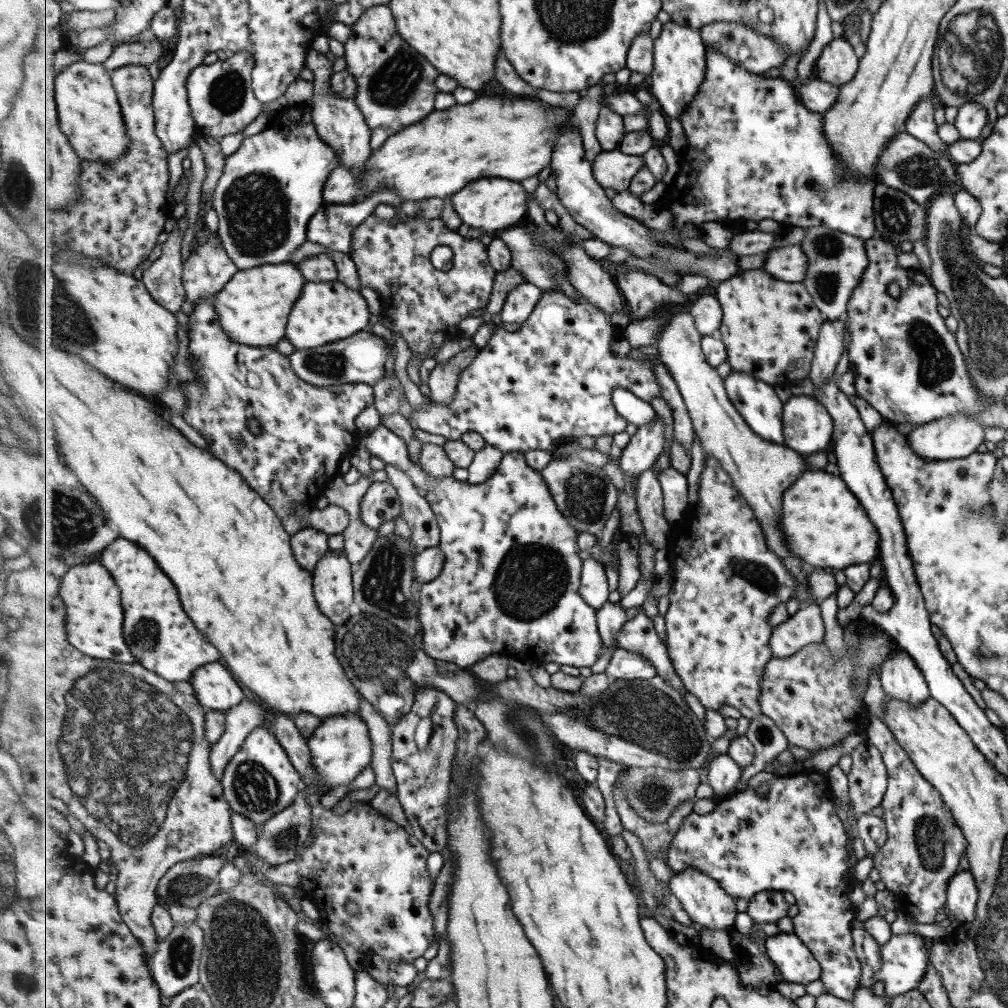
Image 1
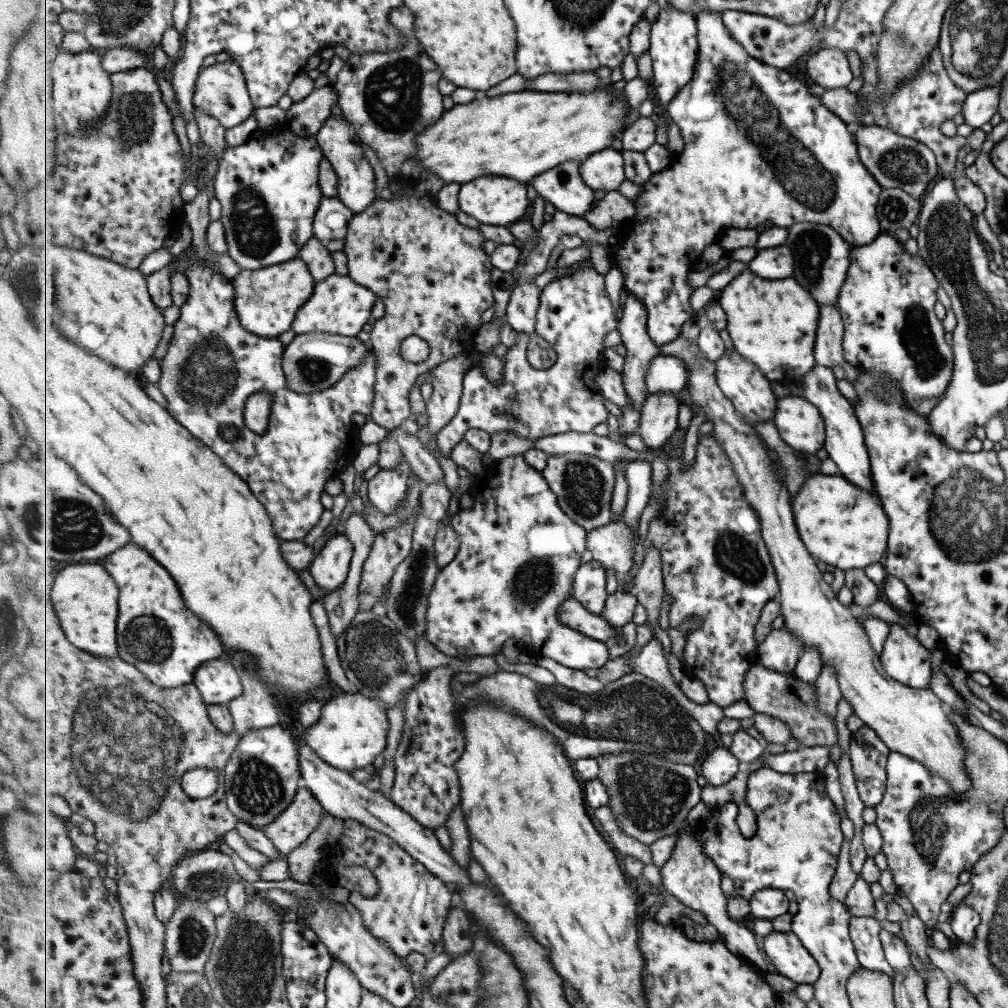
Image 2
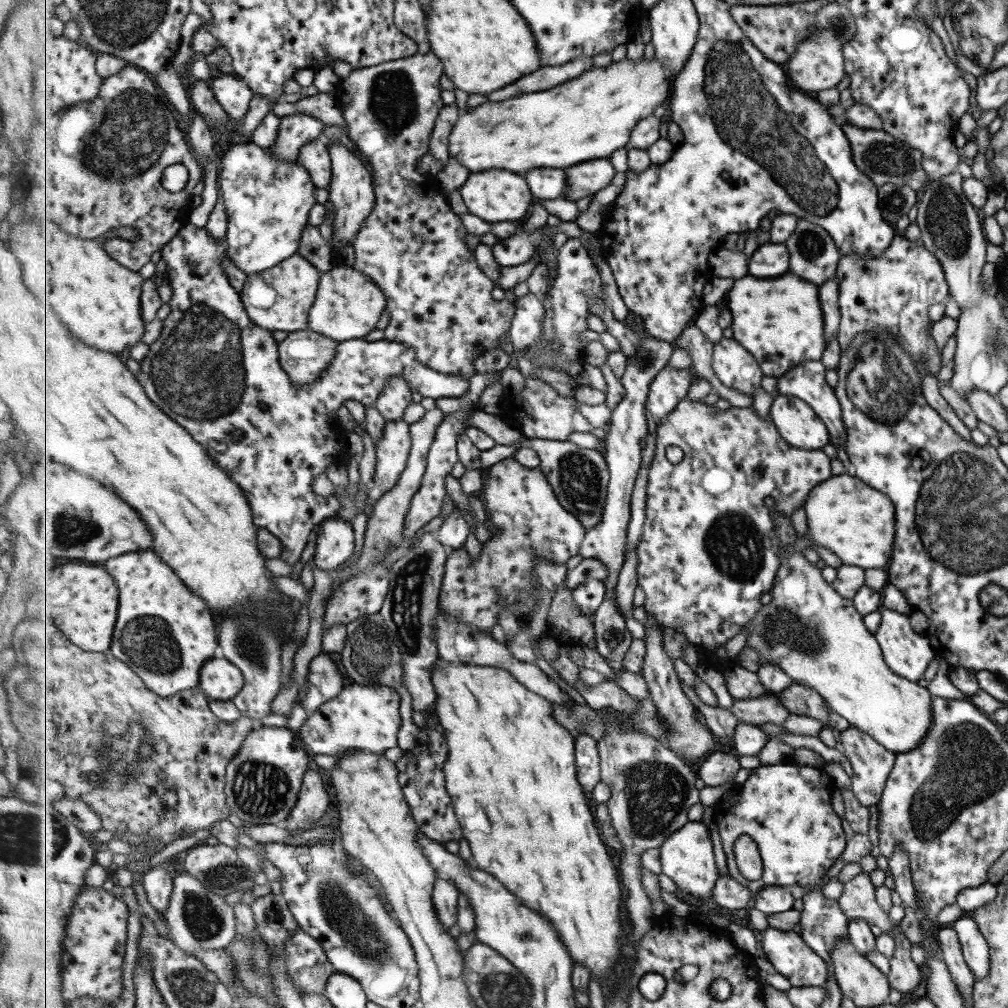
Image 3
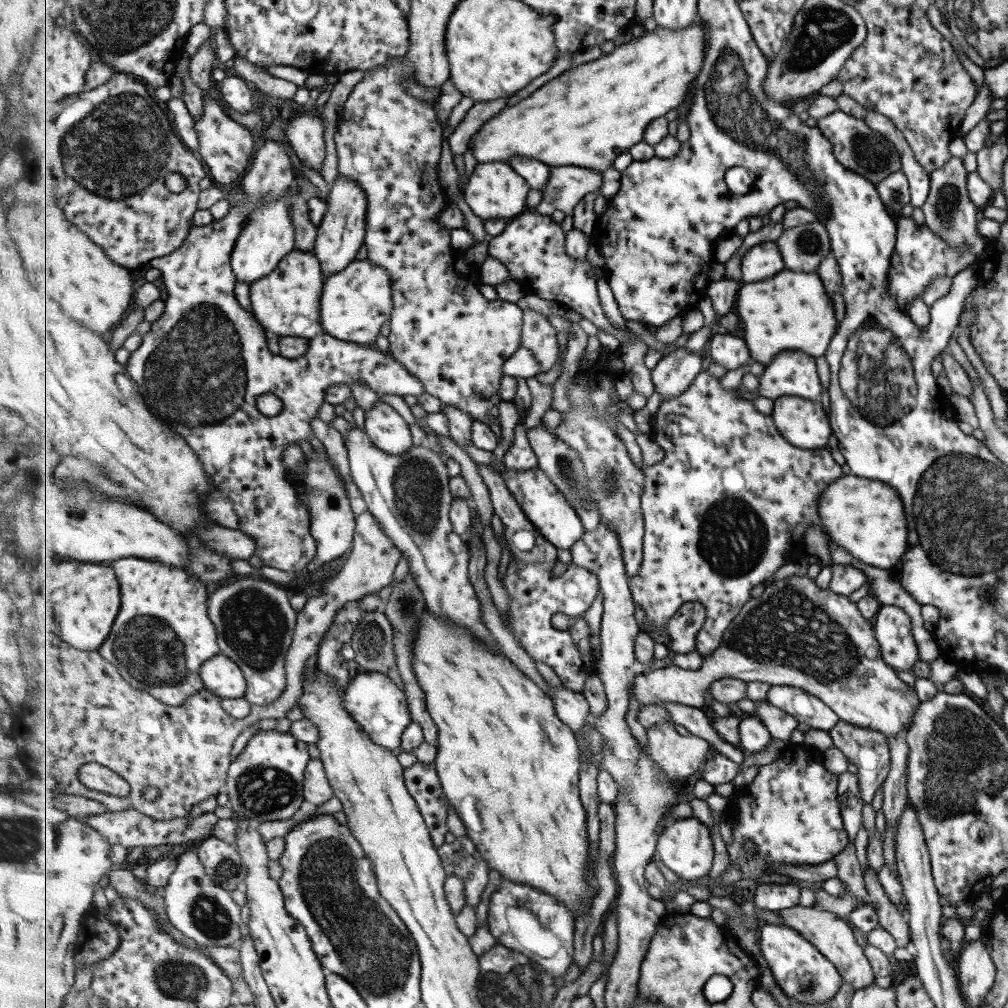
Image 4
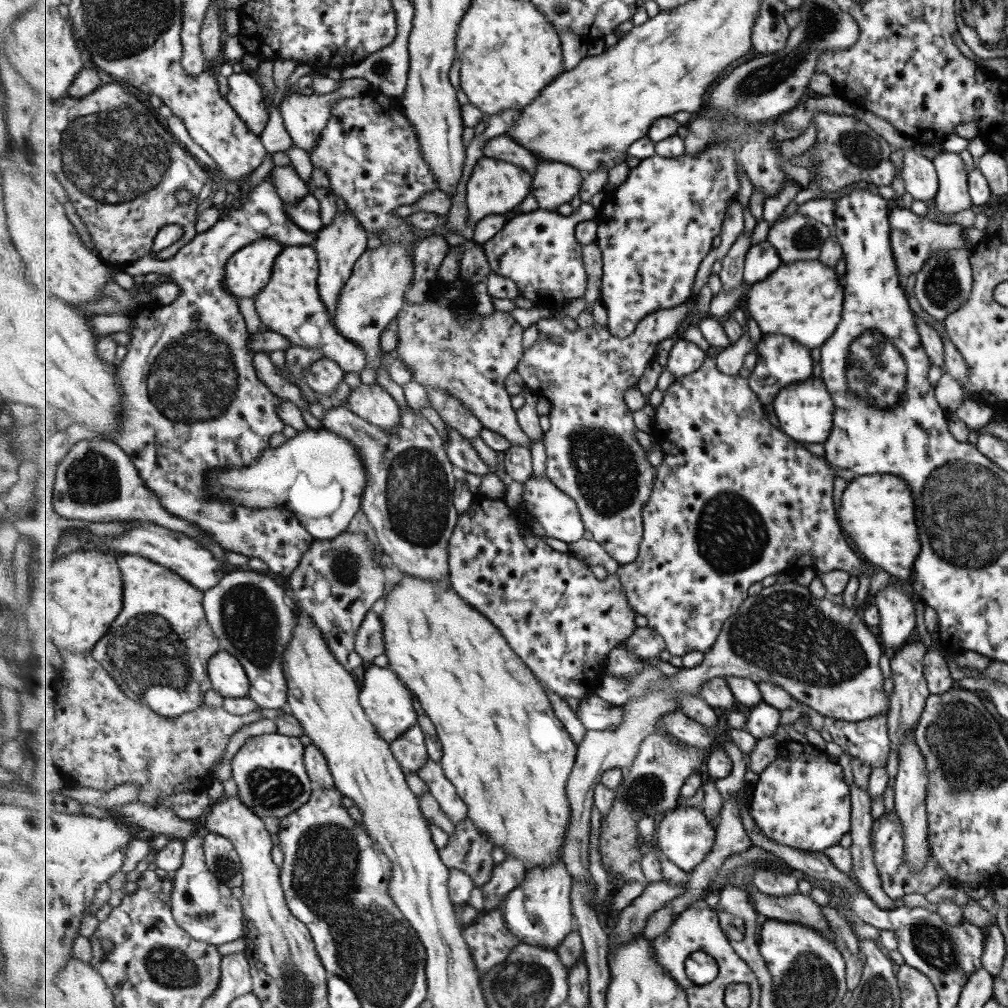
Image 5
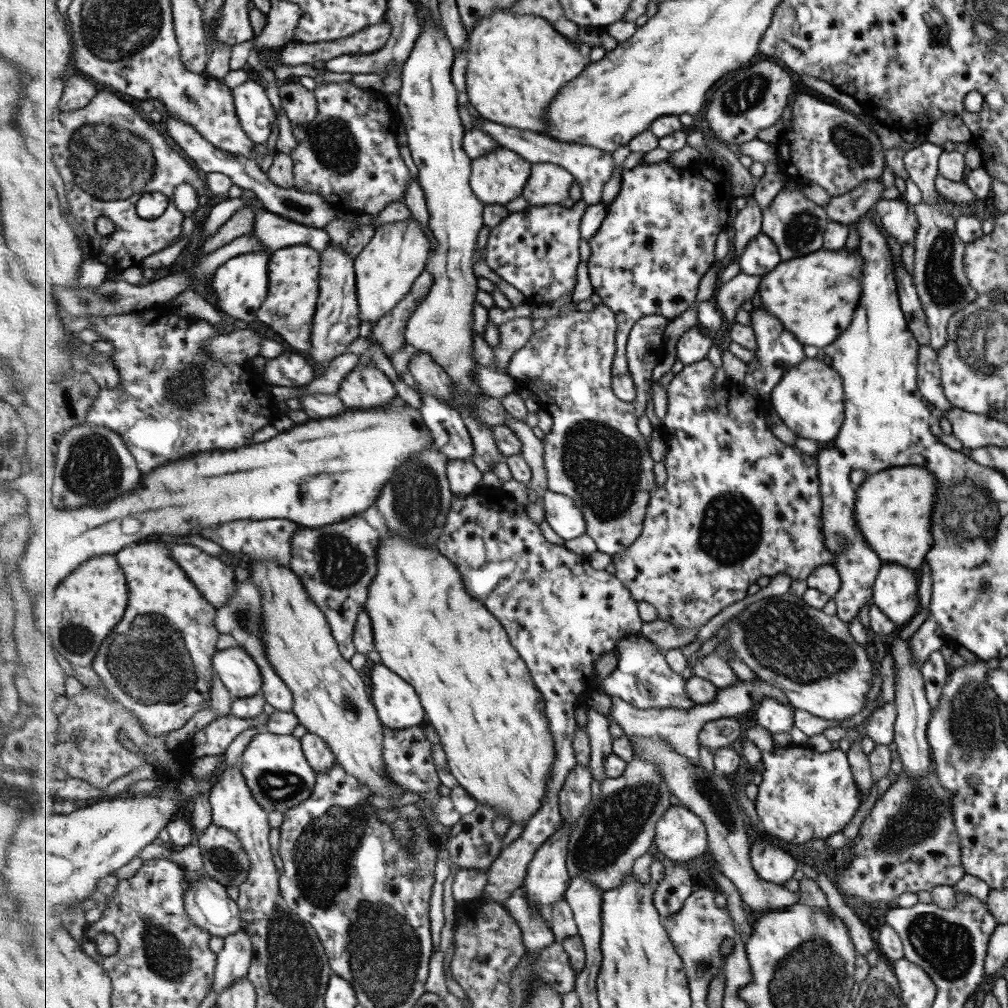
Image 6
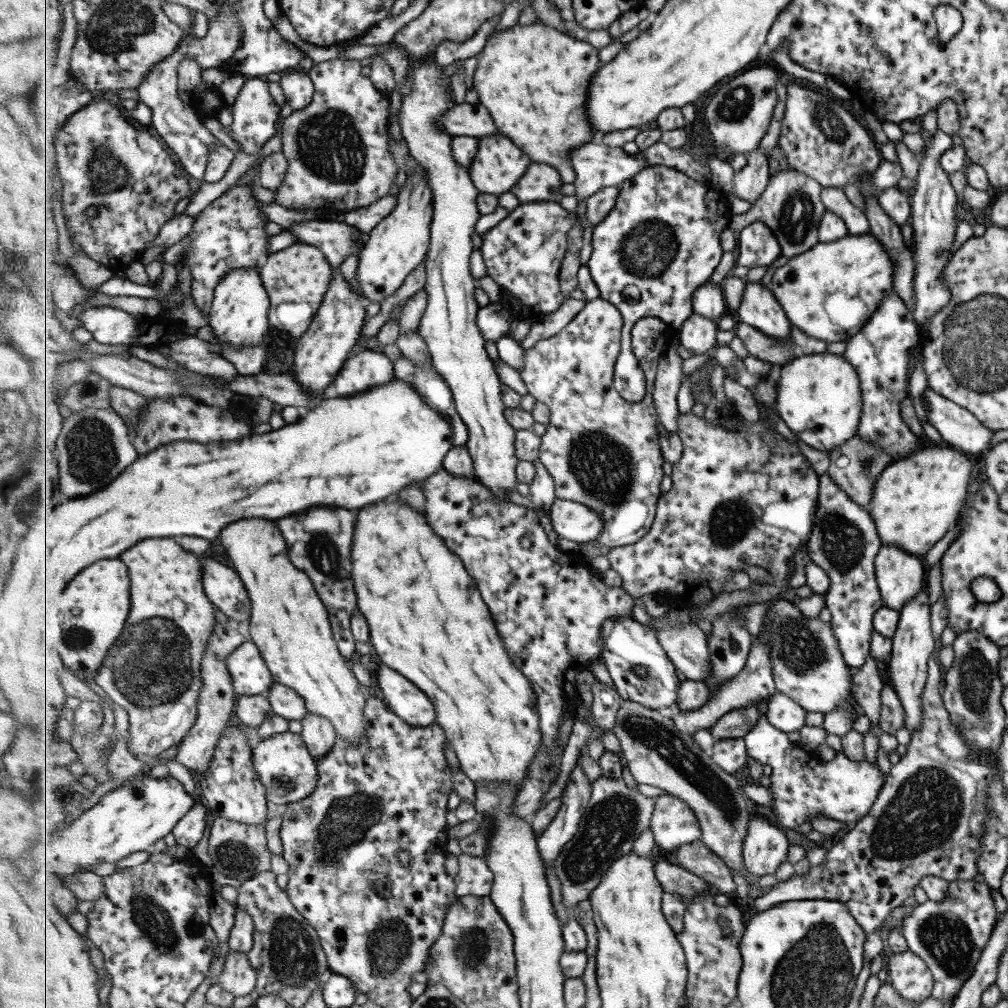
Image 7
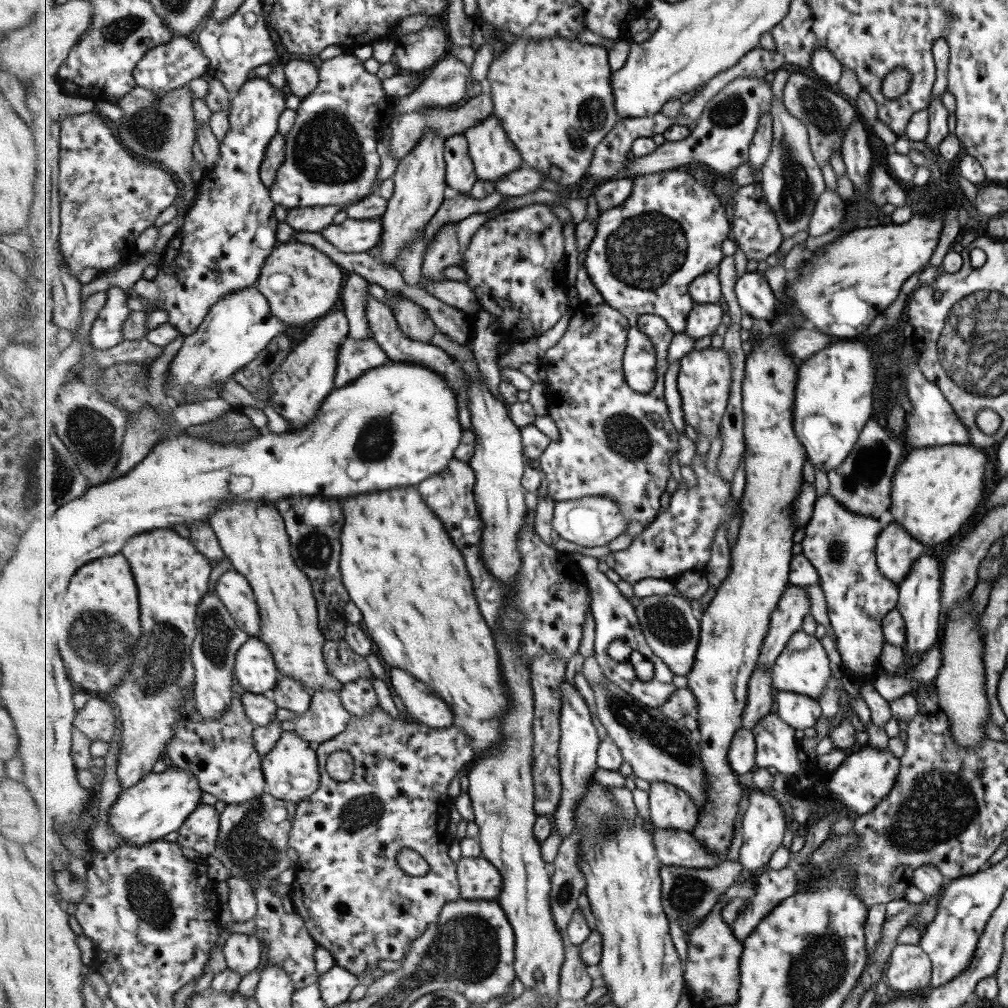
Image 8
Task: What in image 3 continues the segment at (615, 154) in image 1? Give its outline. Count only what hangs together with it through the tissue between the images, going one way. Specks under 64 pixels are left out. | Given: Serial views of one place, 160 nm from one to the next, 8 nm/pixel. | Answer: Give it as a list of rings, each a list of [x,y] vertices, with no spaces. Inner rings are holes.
[[[599,158],[572,166],[566,170],[566,173],[569,175],[570,185],[566,194],[570,201],[577,202],[585,196],[589,197],[607,188],[613,182],[617,169],[611,164],[609,158]]]

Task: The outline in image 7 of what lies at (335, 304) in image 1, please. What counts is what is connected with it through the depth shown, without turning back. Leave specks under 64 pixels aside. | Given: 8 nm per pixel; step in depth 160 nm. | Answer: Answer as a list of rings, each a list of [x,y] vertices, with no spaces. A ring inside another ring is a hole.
[[[414,159],[412,173],[407,177],[406,182],[396,195],[398,198],[397,208],[393,214],[387,216],[382,222],[372,230],[369,241],[359,256],[359,266],[357,268],[357,280],[364,290],[367,302],[377,302],[383,304],[389,297],[393,297],[399,289],[406,284],[407,278],[419,268],[419,265],[426,260],[430,253],[431,246],[431,226],[434,222],[434,194],[431,185],[428,183],[424,168]]]

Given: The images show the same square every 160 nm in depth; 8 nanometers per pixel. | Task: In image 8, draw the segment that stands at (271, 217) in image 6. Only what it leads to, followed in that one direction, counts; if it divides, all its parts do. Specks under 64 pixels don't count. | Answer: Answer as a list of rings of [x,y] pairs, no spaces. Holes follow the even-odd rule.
[[[349,218],[341,225],[333,224],[327,227],[321,234],[327,242],[331,242],[341,252],[363,254],[381,244],[383,219],[353,220]]]

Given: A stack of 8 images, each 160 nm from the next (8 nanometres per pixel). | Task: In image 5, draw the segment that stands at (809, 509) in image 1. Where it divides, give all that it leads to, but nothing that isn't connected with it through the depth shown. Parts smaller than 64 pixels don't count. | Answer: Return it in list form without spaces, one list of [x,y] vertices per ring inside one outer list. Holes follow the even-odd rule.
[[[894,474],[855,475],[841,494],[839,520],[866,561],[903,580],[913,589],[912,569],[920,551],[920,542],[907,482]]]

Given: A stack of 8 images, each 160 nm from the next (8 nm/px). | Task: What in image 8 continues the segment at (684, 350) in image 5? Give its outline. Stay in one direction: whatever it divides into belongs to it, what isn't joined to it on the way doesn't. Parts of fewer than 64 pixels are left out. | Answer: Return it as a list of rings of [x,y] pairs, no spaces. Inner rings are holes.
[[[699,304],[691,311],[688,318],[686,332],[689,336],[703,338],[703,336],[712,336],[715,330],[721,326],[723,322],[723,308],[721,304]]]

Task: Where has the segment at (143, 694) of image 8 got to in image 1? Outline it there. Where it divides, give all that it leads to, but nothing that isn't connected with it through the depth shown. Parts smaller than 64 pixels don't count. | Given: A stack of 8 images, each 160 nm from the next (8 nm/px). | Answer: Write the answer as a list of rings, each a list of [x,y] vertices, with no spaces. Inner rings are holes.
[[[119,538],[103,552],[101,564],[115,574],[115,580],[123,590],[123,606],[127,606],[127,642],[131,642],[131,650],[135,650],[137,662],[169,682],[190,682],[200,666],[221,660],[221,651],[207,640],[181,608],[177,586],[147,550]]]

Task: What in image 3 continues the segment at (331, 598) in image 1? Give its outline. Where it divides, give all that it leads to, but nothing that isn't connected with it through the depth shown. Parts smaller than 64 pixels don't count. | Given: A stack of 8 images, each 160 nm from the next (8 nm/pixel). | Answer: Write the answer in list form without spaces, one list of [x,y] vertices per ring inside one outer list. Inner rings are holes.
[[[333,515],[319,526],[314,558],[317,568],[335,571],[353,556],[355,530],[351,522]]]

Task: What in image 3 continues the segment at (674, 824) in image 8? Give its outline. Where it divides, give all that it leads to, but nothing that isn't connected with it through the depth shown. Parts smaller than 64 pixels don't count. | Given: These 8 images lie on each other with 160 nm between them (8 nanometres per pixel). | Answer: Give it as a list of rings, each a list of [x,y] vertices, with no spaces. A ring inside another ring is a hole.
[[[688,823],[667,839],[660,846],[662,872],[666,874],[677,887],[700,898],[714,898],[714,888],[719,880],[720,870],[714,851],[714,840],[710,828],[705,823]]]

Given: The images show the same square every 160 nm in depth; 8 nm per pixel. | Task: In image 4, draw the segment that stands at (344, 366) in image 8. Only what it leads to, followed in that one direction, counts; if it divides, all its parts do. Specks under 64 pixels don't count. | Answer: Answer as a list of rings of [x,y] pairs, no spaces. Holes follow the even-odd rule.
[[[383,400],[365,412],[364,428],[386,453],[405,455],[413,448],[413,436],[406,418]]]

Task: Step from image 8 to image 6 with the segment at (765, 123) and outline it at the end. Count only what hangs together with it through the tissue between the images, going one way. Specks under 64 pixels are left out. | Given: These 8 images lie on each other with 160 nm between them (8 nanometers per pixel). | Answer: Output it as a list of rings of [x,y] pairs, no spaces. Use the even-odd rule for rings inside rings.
[[[752,189],[747,193],[744,198],[747,199],[747,207],[734,213],[732,225],[735,228],[736,244],[736,260],[741,260],[740,256],[745,252],[747,244],[755,238],[755,236],[762,233],[762,217],[764,216],[761,211],[759,202],[755,200],[755,190]]]

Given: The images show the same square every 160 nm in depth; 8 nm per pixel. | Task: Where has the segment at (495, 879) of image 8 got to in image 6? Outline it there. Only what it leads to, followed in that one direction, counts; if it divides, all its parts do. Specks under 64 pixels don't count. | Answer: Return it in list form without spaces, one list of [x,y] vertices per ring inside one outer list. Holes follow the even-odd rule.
[[[461,869],[454,876],[452,894],[456,903],[481,898],[489,882],[488,871]]]

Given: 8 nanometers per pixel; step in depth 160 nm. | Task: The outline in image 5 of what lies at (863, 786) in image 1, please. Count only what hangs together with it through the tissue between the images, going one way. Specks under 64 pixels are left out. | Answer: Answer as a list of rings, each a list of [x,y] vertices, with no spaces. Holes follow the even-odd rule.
[[[878,716],[859,722],[829,721],[825,728],[842,753],[873,770],[885,768],[889,756],[886,725],[886,716]]]

